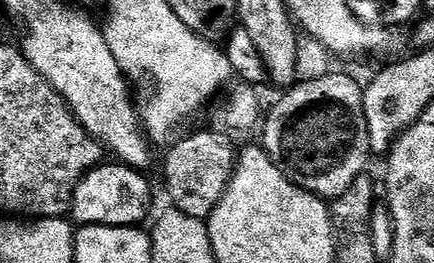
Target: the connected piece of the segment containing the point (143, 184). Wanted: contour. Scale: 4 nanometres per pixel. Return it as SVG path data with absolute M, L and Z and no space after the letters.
M119 162L101 163L78 182L72 199L71 219L77 225L101 224L130 228L143 225L152 208L152 188L143 171Z

